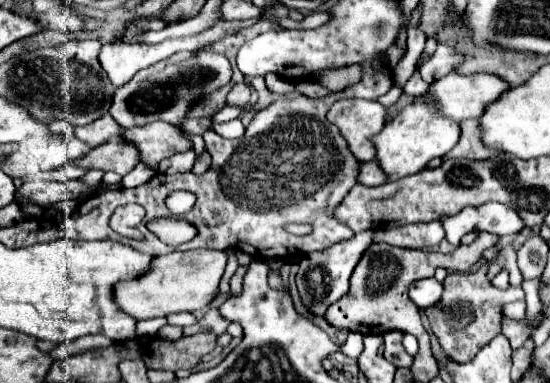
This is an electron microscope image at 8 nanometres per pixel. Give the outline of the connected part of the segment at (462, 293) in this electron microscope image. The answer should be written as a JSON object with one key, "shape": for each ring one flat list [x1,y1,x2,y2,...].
{"shape":[[487,264,481,266,477,272,471,274,449,274,443,282,445,294,443,298,425,310,429,324,433,328,433,334,437,336,443,352,451,356,455,362,469,362,473,356,489,342,497,332,501,332,503,320,503,304,523,300,523,288,509,288,509,290,497,290,487,280]]}

